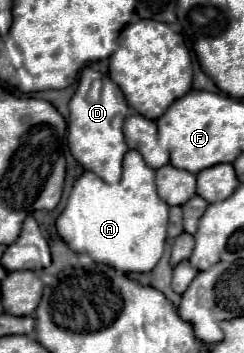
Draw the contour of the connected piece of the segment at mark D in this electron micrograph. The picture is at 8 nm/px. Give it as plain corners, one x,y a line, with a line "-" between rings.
85,67
81,71
79,87
71,97
69,111
71,117
67,141
73,157
81,163
83,169
95,171
105,183
119,183
121,161
127,151
127,143
123,139
123,123
129,115
127,101
123,99
119,87
115,87
107,75

